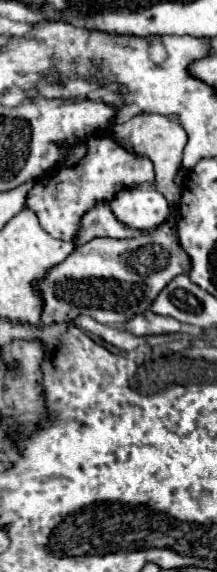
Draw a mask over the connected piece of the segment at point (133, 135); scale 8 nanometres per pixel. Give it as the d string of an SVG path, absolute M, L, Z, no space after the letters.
M134 116L132 120L112 126L112 136L124 146L128 152L136 156L144 156L154 164L154 188L170 202L172 208L180 202L180 188L174 184L174 176L182 164L182 150L186 144L186 132L178 122L166 116Z

